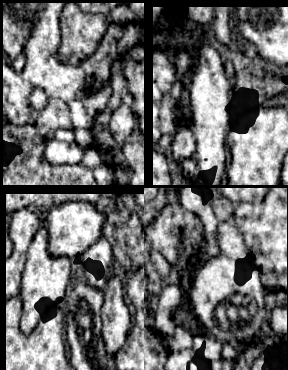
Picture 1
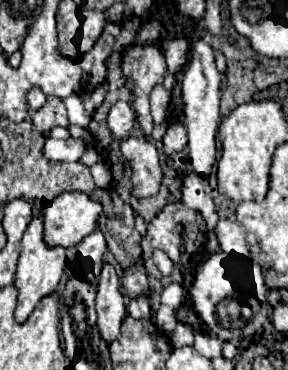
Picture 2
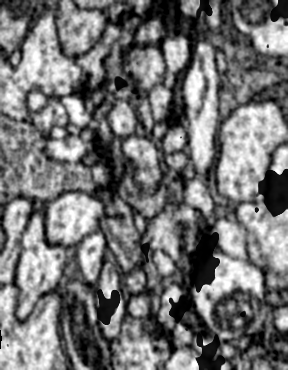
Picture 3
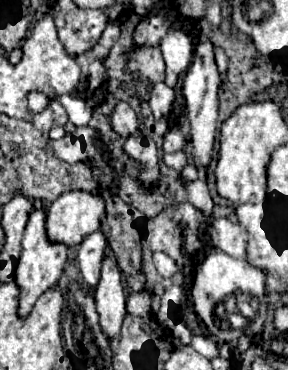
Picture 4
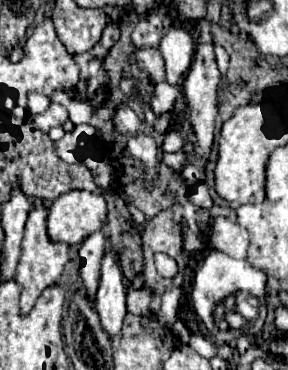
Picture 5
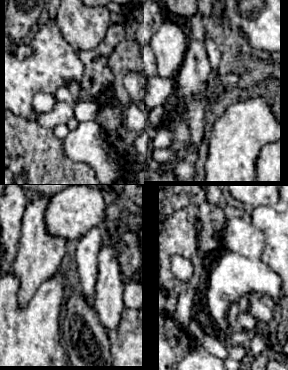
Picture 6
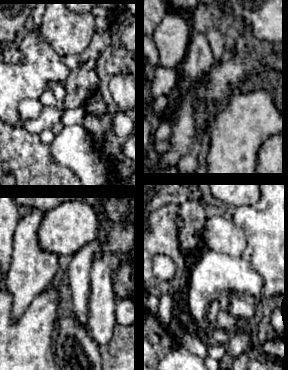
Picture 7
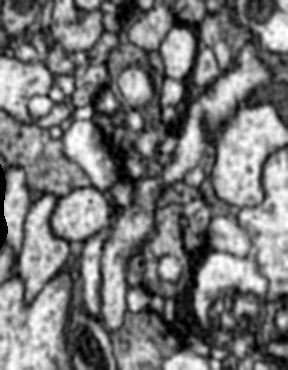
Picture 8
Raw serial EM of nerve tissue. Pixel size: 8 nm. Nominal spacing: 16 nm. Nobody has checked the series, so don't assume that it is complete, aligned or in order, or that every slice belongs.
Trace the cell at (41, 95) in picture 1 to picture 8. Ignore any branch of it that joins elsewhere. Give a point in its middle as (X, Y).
(39, 106)

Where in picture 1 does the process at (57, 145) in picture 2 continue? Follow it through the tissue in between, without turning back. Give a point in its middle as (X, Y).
(57, 154)

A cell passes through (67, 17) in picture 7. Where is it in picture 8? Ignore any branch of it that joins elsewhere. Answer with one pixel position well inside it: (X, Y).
(72, 28)

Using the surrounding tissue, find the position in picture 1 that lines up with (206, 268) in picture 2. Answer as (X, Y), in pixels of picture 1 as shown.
(204, 270)

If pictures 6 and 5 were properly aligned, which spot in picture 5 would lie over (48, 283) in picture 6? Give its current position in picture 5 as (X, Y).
(51, 287)

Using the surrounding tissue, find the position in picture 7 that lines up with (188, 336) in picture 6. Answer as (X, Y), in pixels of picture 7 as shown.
(169, 335)

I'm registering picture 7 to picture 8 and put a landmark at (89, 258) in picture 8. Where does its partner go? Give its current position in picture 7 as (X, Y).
(78, 271)

